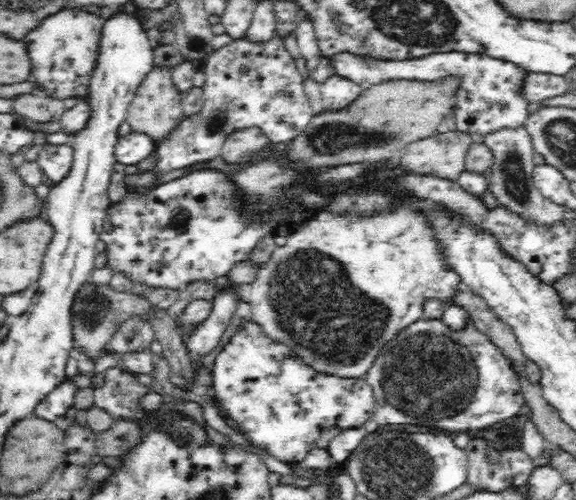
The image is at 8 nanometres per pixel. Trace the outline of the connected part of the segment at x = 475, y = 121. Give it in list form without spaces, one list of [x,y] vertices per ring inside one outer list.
[[[349,51],[334,53],[331,59],[336,75],[349,79],[363,89],[391,80],[417,80],[430,82],[448,75],[458,75],[463,86],[458,92],[456,106],[457,129],[464,133],[488,135],[508,128],[516,129],[525,125],[528,119],[528,101],[525,98],[524,81],[530,71],[522,69],[511,61],[494,59],[486,54],[473,54],[460,51],[431,53],[412,59],[376,59],[369,55],[358,55]]]

